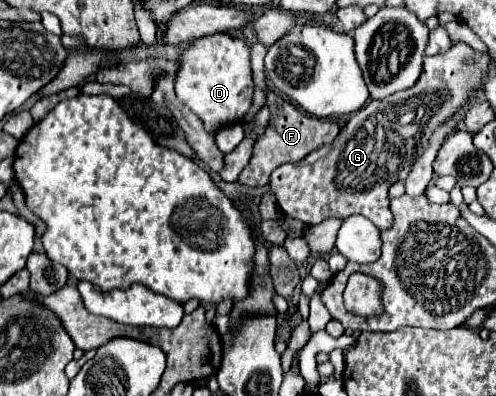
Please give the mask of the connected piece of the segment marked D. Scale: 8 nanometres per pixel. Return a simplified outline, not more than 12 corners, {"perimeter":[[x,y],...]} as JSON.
{"perimeter":[[194,39],[174,93],[208,133],[252,107],[250,47]]}

